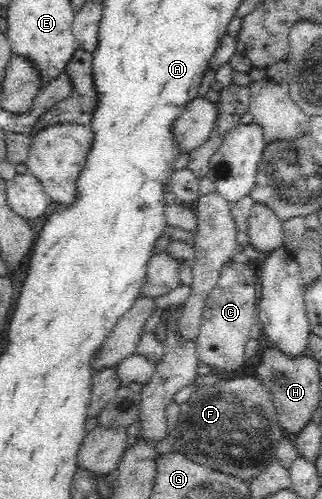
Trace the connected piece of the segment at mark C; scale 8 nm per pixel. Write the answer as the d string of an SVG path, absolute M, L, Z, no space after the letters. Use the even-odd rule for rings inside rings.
M230 261L222 268L216 286L206 298L203 322L195 343L198 347L198 359L211 366L216 373L237 370L246 362L245 346L249 341L248 336L258 323L257 290L260 289L254 265Z

